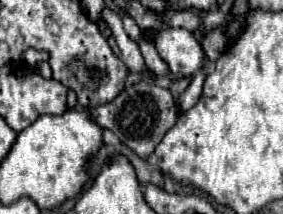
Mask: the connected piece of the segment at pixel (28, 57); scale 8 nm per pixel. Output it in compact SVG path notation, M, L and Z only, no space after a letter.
M28 49L26 53L24 53L24 63L26 65L30 65L30 67L34 67L36 63L40 63L40 61L48 61L48 51L38 51L38 49Z

